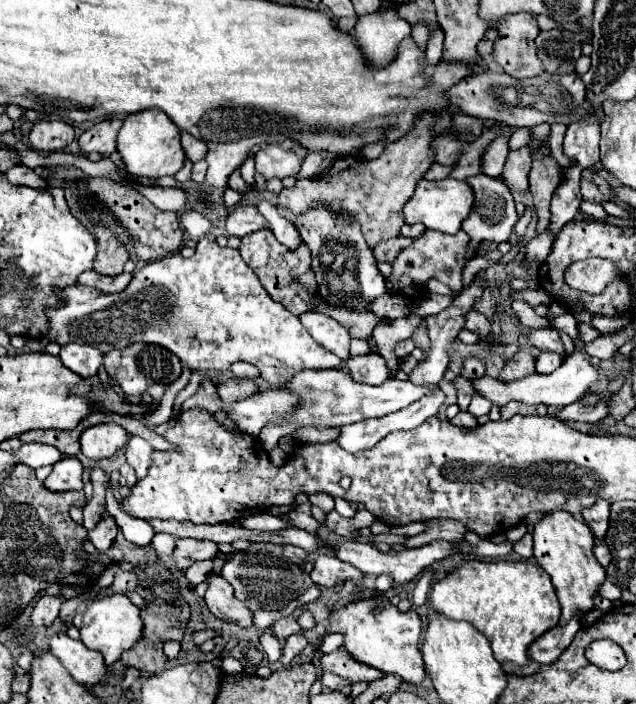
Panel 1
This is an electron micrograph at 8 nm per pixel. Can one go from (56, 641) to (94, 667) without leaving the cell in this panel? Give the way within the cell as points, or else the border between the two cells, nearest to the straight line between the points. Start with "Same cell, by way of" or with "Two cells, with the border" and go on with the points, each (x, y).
Same cell, by way of (92, 671)

